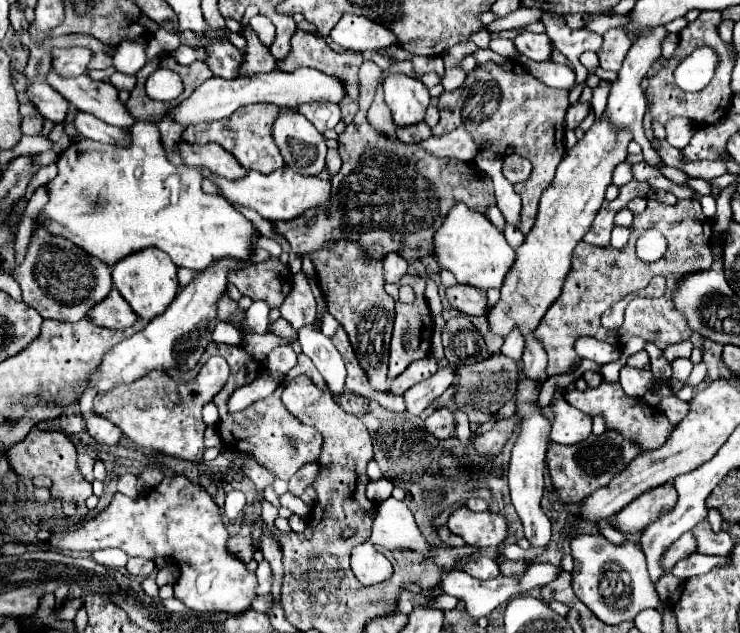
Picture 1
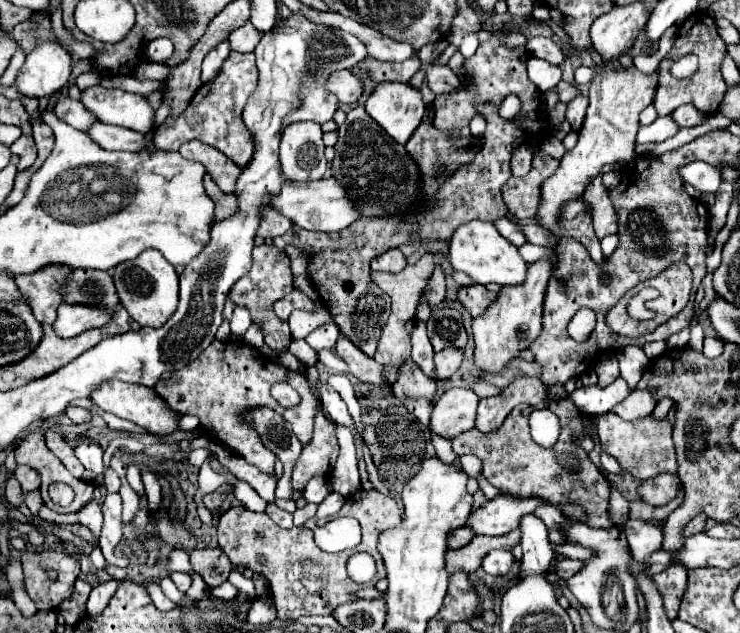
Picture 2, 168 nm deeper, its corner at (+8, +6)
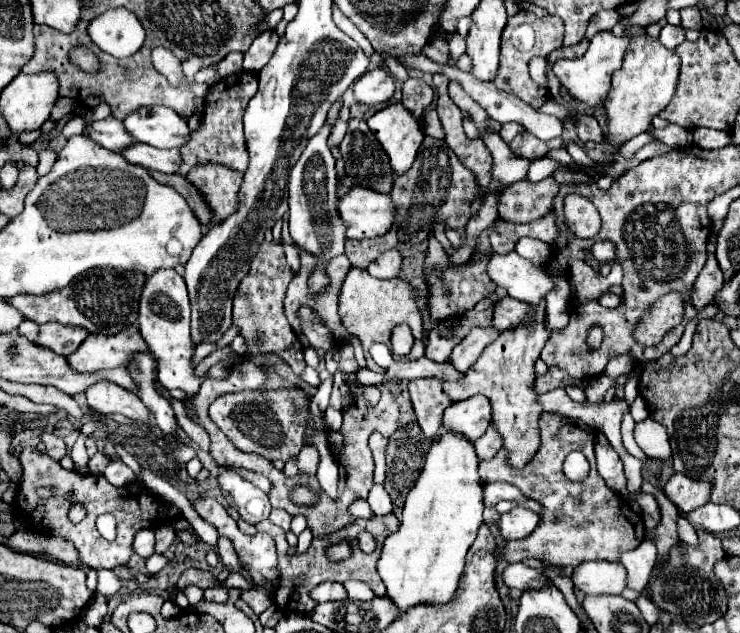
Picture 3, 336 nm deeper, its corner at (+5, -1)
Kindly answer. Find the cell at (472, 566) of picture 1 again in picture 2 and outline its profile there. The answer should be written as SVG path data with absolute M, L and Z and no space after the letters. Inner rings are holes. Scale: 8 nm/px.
M490 551L486 557L484 557L484 563L482 563L482 569L494 577L498 575L508 575L512 563L514 563L514 555L510 551Z

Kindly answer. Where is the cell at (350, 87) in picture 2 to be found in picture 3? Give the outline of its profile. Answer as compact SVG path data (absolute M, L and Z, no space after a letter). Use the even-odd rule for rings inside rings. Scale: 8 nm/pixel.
M383 68L369 70L365 76L361 76L353 84L355 100L365 106L375 106L375 104L389 100L393 96L393 92L395 92L395 80Z

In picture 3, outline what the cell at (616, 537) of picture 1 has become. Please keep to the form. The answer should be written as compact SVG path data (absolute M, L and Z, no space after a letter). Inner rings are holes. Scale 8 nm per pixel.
M513 508L511 512L501 514L499 518L499 534L505 540L519 540L529 536L539 522L539 516L527 508Z

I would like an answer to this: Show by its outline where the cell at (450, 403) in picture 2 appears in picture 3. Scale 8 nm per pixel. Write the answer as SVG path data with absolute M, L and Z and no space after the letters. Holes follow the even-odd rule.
M477 394L461 402L453 402L443 412L443 430L463 434L471 444L481 438L491 424L491 402Z

